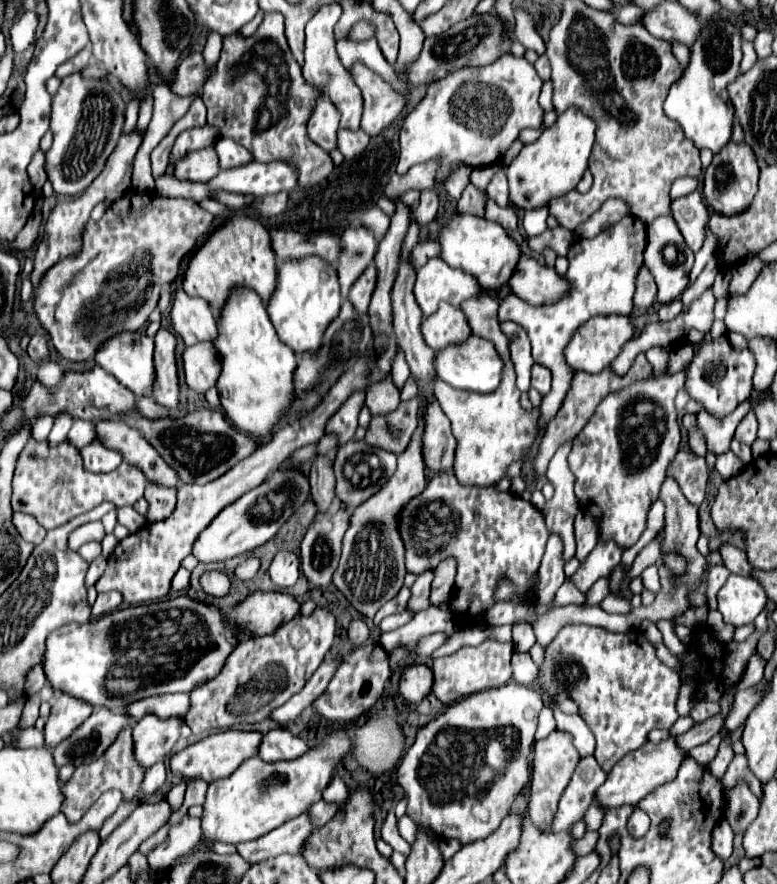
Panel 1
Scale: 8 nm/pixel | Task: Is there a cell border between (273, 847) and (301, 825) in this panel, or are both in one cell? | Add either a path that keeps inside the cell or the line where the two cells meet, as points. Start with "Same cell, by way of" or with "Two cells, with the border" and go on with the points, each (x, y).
Same cell, by way of (289, 841)

